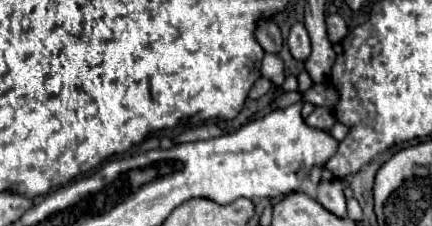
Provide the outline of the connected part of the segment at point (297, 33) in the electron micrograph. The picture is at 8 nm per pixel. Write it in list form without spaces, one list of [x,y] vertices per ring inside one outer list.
[[[297,23],[291,27],[287,43],[289,43],[289,51],[291,51],[293,59],[297,59],[297,61],[303,61],[311,53],[311,41],[309,41],[309,35],[307,35],[303,23]]]

